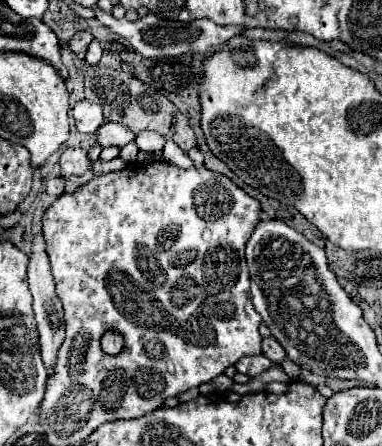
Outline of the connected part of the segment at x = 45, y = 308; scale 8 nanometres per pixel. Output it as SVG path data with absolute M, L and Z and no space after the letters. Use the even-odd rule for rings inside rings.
M37 233L35 239L33 239L29 267L27 267L27 281L29 281L29 291L33 295L33 311L35 311L37 331L39 331L41 357L43 357L43 363L45 363L49 375L53 375L53 361L55 361L57 349L61 347L61 341L65 337L65 319L63 319L61 301L55 293L55 281L53 281L53 275L51 275L51 265L49 265L49 255L47 255L47 245L45 245L45 239L43 239L43 233Z

